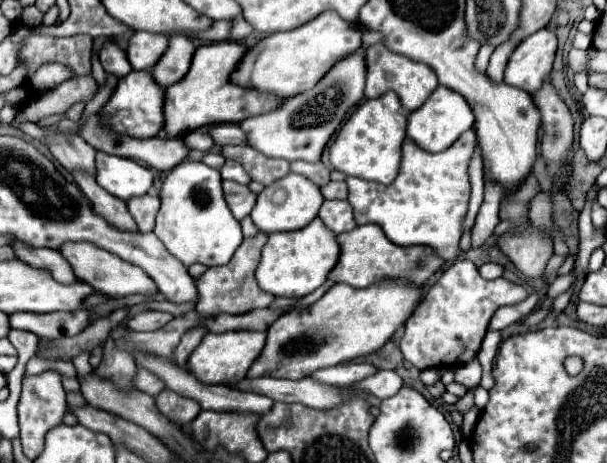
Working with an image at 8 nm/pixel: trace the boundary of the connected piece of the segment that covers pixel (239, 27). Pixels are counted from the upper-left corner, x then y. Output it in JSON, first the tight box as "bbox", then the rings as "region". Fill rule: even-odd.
{"bbox":[229,17,253,41],"region":[[[235,17],[231,21],[231,33],[229,33],[229,39],[233,41],[243,41],[245,37],[249,37],[253,31],[253,27],[249,27],[249,23],[245,23],[245,19],[241,17]]]}

